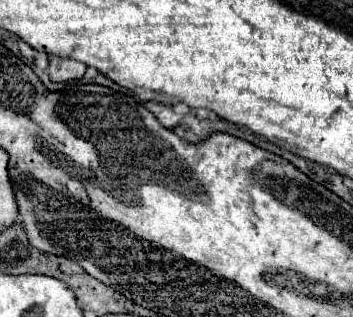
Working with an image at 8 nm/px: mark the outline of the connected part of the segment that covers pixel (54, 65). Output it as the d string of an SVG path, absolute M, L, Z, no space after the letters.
M49 56L49 78L53 82L65 82L65 80L81 80L85 74L85 64L71 60L71 58L59 58L59 56Z

